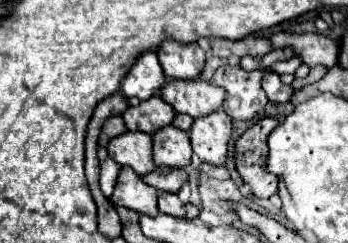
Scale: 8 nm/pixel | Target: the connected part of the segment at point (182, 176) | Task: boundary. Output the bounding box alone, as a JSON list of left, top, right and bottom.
[143,167,187,193]

